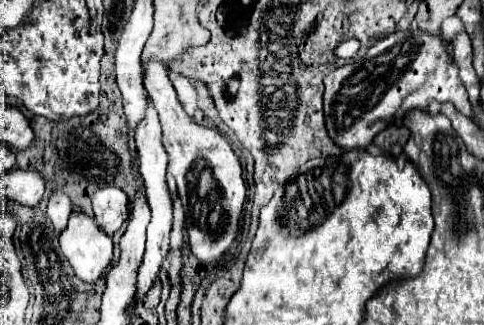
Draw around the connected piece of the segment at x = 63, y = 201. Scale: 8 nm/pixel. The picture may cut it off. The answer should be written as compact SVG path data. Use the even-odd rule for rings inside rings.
M51 192L49 204L47 204L47 216L53 222L57 232L67 226L69 214L71 214L71 200L69 200L69 196L63 194L63 192Z

